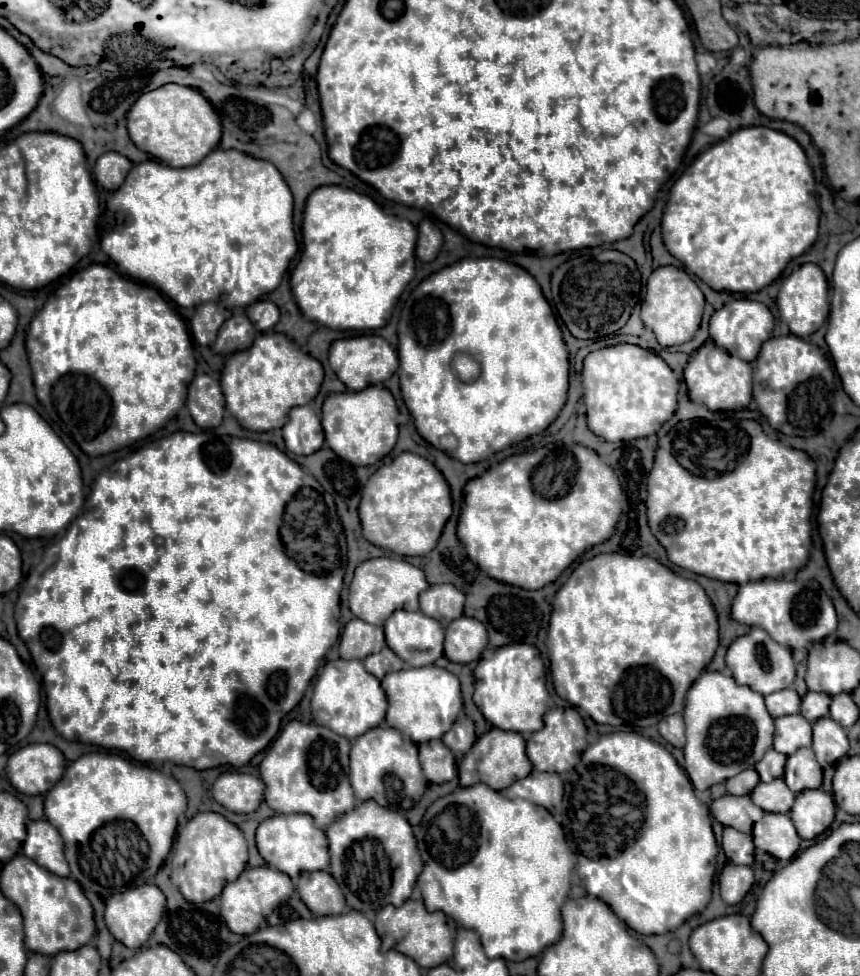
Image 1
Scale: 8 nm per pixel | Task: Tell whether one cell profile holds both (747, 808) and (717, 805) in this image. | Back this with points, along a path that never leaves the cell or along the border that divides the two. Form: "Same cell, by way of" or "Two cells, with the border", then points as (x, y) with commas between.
Same cell, by way of (733, 802)

